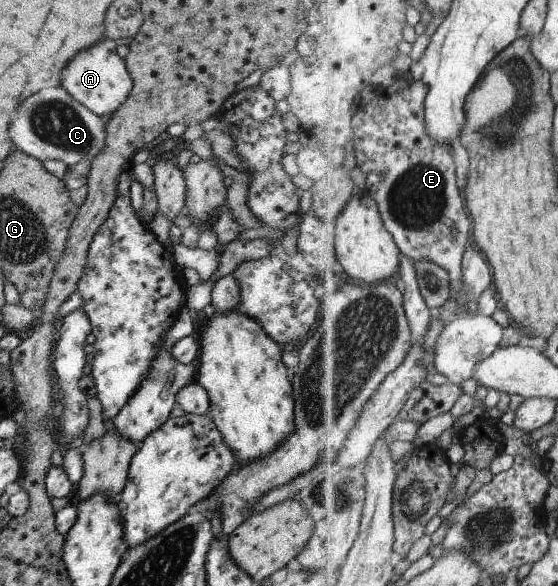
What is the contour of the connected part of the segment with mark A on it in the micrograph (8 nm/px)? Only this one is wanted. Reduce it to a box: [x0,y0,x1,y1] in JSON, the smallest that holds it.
[60,39,131,117]

